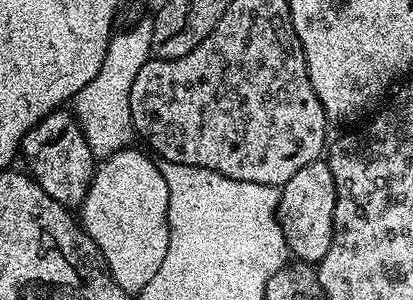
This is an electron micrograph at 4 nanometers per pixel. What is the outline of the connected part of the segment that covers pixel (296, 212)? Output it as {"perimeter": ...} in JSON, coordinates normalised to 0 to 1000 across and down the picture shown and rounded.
{"perimeter":[[[789,530],[748,540],[748,553],[719,567],[719,580],[680,620],[673,710],[697,843],[717,870],[770,883],[787,860],[811,777],[811,610]]]}

